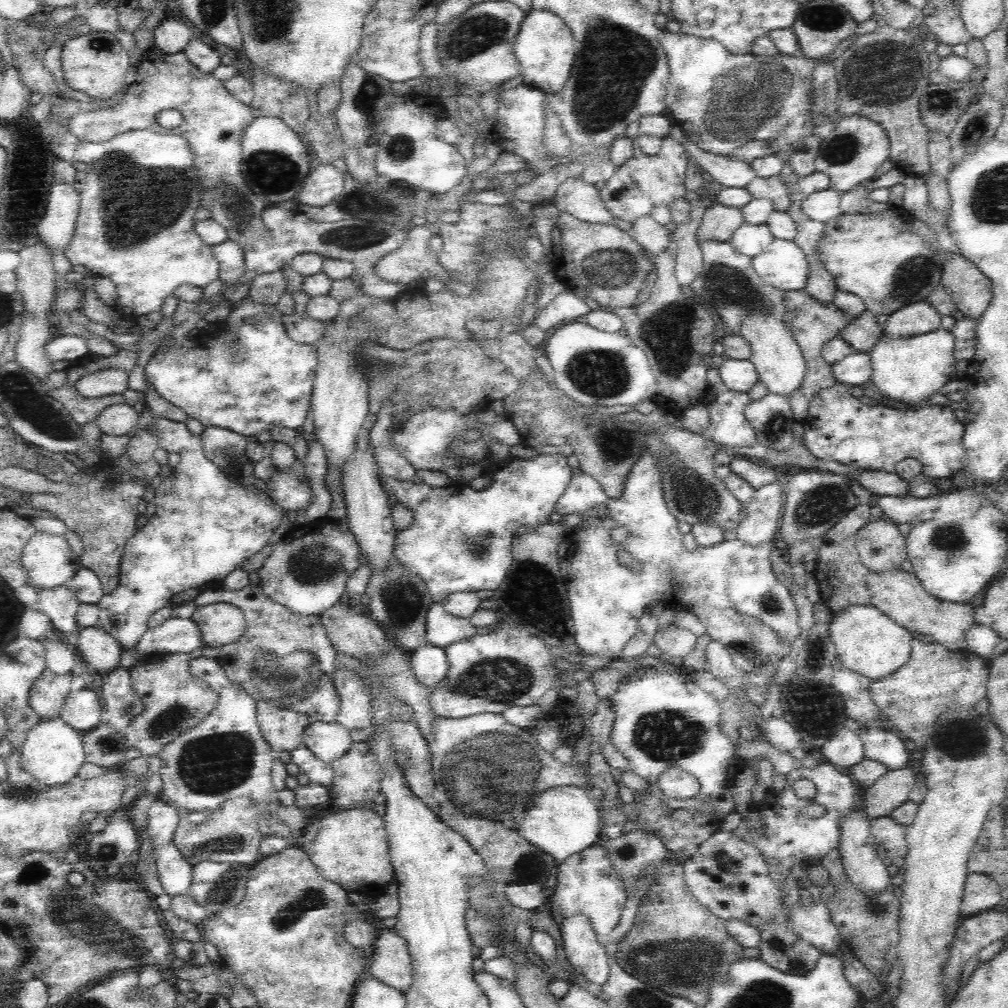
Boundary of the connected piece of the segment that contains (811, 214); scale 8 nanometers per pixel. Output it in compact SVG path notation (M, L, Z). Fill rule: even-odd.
M828 188L804 196L801 209L808 218L825 223L842 213L839 207L840 199L841 192Z

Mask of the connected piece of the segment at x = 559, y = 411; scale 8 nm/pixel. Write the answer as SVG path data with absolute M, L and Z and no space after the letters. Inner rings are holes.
M534 365L529 377L519 383L518 390L503 400L504 411L516 425L526 447L539 449L546 444L570 446L580 461L579 468L590 474L609 498L619 498L624 493L634 464L646 450L644 425L624 420L620 409L577 403L554 387L538 365Z

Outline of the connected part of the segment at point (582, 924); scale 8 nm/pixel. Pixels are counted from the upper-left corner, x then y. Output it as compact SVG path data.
M577 912L564 917L555 932L564 944L563 959L570 966L582 968L589 982L606 984L609 978L609 956L590 924L590 918Z

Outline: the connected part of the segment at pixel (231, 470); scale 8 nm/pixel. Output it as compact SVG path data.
M205 427L200 438L206 457L212 460L227 478L237 480L245 488L254 488L255 464L246 457L246 437L231 430Z

